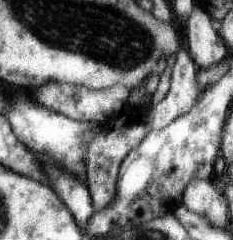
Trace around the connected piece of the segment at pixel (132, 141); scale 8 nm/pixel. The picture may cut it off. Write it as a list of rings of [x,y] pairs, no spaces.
[[[187,38],[182,42],[180,51],[177,52],[176,62],[172,68],[169,91],[164,98],[157,103],[133,107],[129,104],[117,115],[100,124],[97,135],[92,138],[91,143],[86,144],[85,165],[86,176],[88,177],[88,188],[91,190],[92,202],[96,211],[101,211],[114,201],[119,181],[120,165],[125,156],[140,145],[144,137],[149,135],[153,129],[162,130],[172,124],[177,117],[184,116],[191,112],[200,99],[200,88],[196,80],[196,73],[199,68],[196,61],[193,61],[192,54],[186,47]]]

